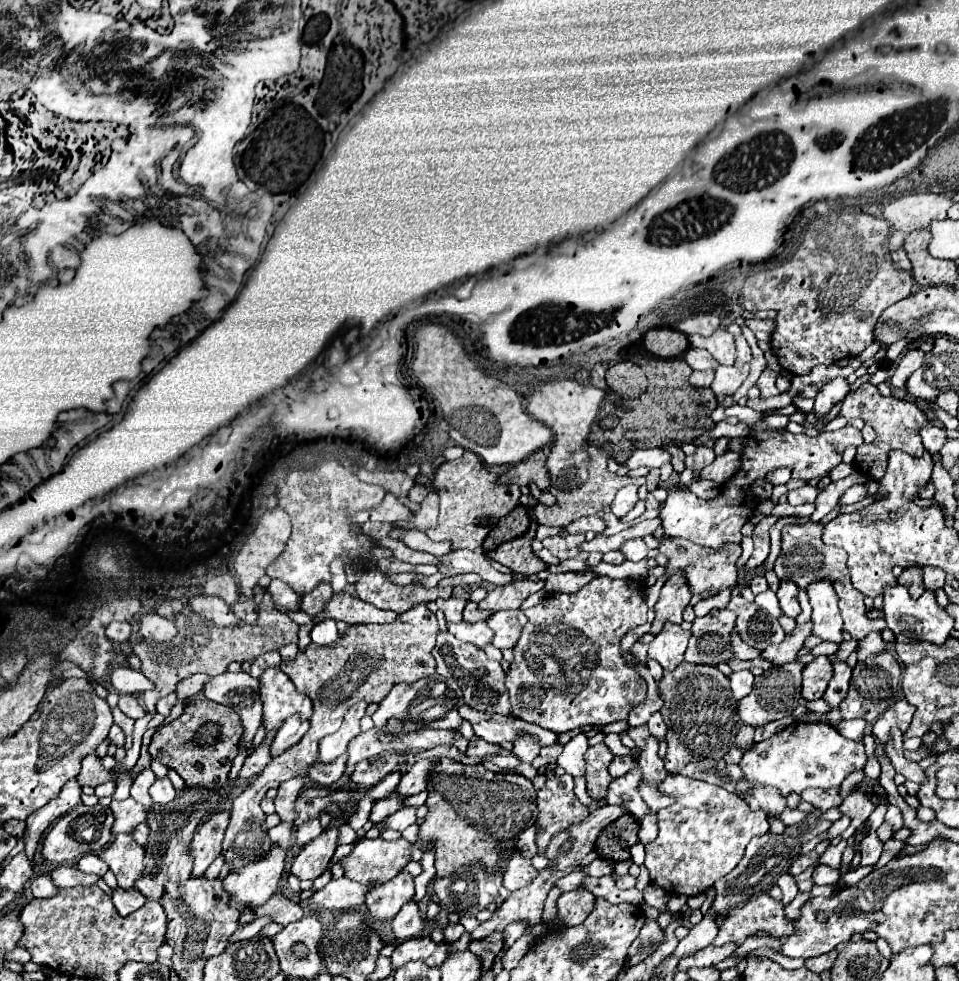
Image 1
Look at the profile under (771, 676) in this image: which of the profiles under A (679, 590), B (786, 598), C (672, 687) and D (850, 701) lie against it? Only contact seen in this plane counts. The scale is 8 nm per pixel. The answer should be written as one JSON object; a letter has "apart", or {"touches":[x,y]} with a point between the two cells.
{"A":"apart","B":"apart","C":{"touches":[741,718]},"D":"apart"}

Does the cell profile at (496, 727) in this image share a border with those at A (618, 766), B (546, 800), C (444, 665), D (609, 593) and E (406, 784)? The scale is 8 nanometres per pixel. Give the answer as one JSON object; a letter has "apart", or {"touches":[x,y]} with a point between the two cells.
{"A":"apart","B":"apart","C":{"touches":[487,712]},"D":{"touches":[535,725]},"E":"apart"}

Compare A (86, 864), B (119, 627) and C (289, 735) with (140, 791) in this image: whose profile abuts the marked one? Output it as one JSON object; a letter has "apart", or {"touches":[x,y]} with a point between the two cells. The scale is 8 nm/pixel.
{"A":"apart","B":"apart","C":"apart"}

